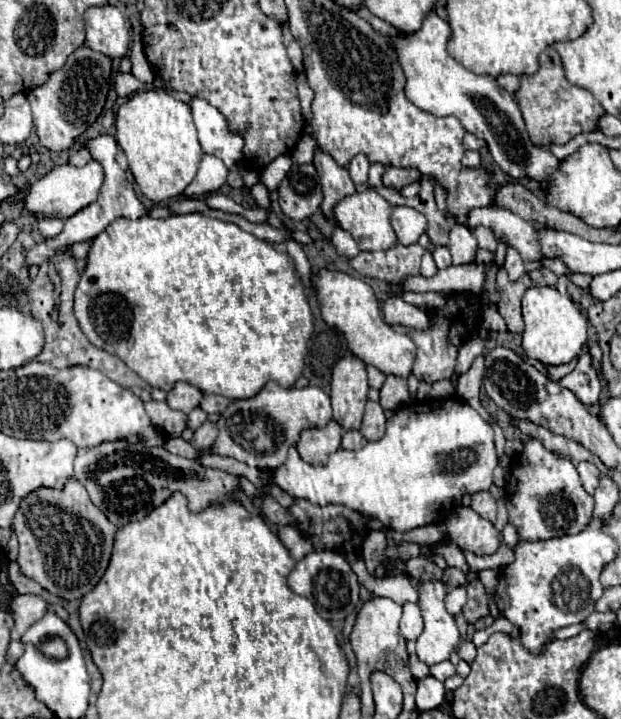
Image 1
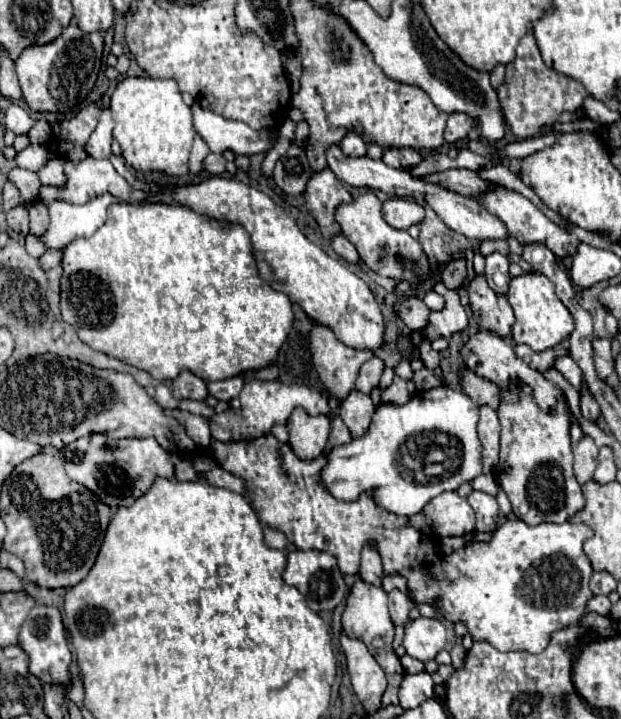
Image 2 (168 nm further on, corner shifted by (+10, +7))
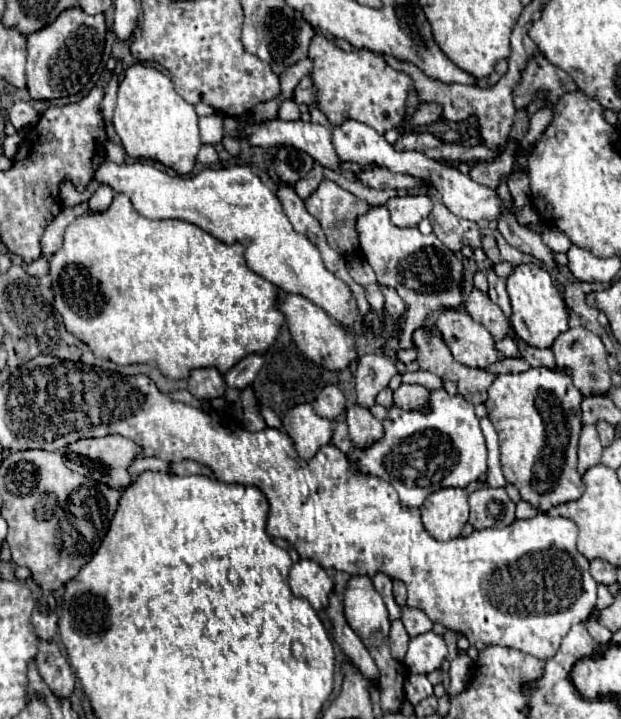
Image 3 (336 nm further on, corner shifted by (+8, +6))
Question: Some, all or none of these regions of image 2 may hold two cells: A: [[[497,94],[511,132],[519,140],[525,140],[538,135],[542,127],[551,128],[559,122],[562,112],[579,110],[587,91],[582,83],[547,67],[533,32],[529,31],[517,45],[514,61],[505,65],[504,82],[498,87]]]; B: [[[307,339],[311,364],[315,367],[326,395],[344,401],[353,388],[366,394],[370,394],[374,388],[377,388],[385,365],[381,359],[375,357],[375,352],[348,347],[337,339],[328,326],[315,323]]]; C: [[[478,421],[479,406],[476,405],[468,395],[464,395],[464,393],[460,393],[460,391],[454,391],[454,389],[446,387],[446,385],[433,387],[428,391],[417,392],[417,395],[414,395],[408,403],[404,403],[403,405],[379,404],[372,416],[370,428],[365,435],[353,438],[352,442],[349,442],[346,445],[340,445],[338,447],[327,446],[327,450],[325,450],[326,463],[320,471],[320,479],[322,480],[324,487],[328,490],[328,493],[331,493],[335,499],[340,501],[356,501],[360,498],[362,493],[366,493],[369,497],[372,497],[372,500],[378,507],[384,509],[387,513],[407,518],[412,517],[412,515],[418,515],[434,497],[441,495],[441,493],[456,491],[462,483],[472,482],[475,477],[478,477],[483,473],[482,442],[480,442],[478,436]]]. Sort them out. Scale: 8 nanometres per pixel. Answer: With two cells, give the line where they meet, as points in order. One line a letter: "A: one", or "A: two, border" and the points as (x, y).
A: one
B: two, border (374, 356), (368, 358), (359, 367), (354, 381), (355, 387)
C: one

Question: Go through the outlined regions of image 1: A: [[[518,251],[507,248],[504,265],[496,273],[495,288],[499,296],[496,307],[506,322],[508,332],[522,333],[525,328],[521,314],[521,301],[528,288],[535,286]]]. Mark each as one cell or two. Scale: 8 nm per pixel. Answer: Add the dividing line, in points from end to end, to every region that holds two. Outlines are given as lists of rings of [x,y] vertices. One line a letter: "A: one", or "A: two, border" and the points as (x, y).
A: two, border (503, 267), (507, 277), (512, 281), (526, 273)

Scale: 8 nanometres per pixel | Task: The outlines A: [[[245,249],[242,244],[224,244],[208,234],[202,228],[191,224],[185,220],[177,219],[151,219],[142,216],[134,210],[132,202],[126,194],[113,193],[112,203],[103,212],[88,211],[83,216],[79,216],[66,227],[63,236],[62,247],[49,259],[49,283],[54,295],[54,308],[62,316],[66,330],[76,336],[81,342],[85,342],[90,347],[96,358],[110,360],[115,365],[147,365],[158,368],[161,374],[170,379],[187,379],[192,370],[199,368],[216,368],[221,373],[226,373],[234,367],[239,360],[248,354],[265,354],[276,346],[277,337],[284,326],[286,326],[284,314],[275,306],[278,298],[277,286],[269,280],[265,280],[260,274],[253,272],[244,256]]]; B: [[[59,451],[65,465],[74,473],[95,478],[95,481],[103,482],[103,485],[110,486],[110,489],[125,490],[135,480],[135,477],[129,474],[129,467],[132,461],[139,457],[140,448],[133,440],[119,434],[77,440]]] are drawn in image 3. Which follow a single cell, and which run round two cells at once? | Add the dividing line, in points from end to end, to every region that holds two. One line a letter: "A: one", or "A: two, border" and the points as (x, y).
A: one
B: one

